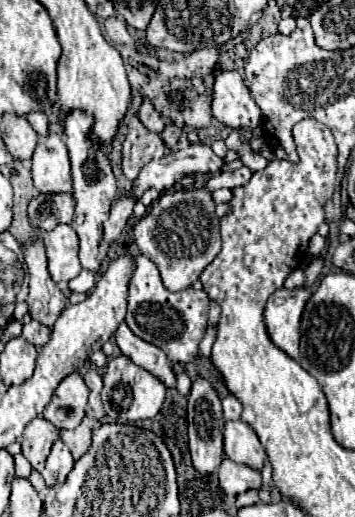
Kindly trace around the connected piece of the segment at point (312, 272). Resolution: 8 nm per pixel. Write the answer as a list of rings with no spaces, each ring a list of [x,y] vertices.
[[[316,257],[312,263],[308,263],[308,265],[306,265],[306,283],[304,283],[304,285],[312,287],[312,285],[316,283],[316,279],[320,277],[322,267],[324,267],[324,259],[322,259],[322,257]]]

